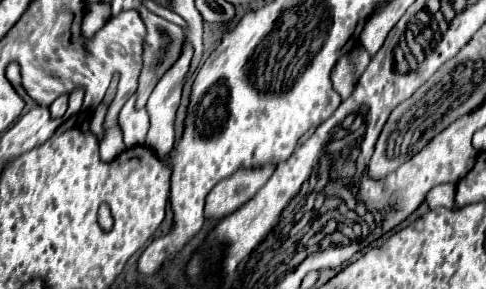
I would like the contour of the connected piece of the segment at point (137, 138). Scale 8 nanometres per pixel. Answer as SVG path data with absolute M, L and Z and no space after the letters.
M133 95L123 104L123 108L117 116L117 122L125 134L125 146L127 148L143 144L145 134L149 130L149 114L147 114L147 110L135 110L133 108L135 102L136 95Z

